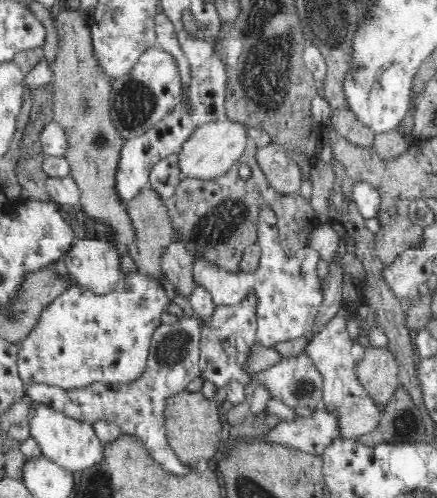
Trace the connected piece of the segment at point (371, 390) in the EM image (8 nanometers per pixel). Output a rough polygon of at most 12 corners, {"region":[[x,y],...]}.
{"region":[[368,349],[355,377],[375,405],[399,389],[395,357]]}

